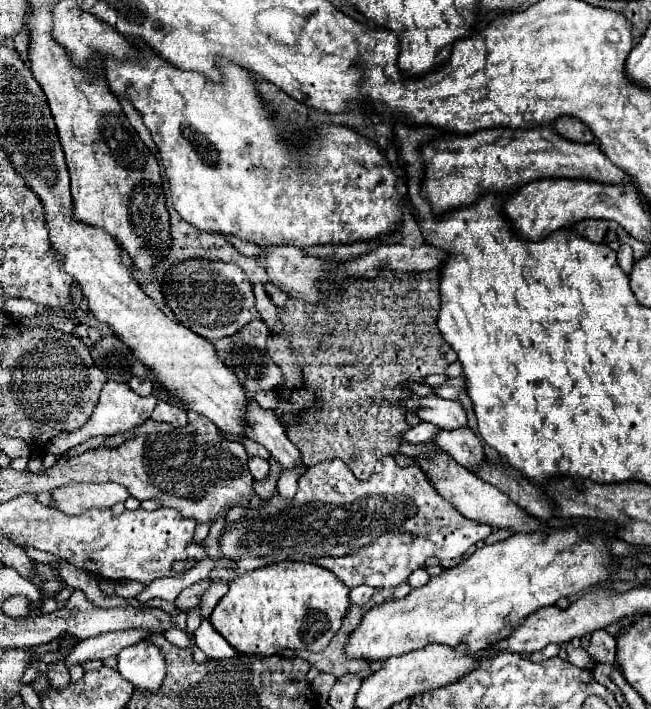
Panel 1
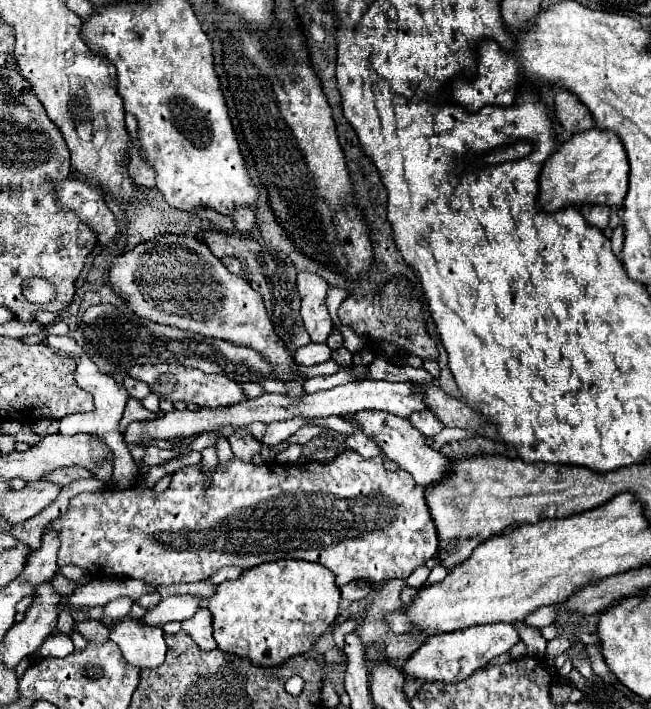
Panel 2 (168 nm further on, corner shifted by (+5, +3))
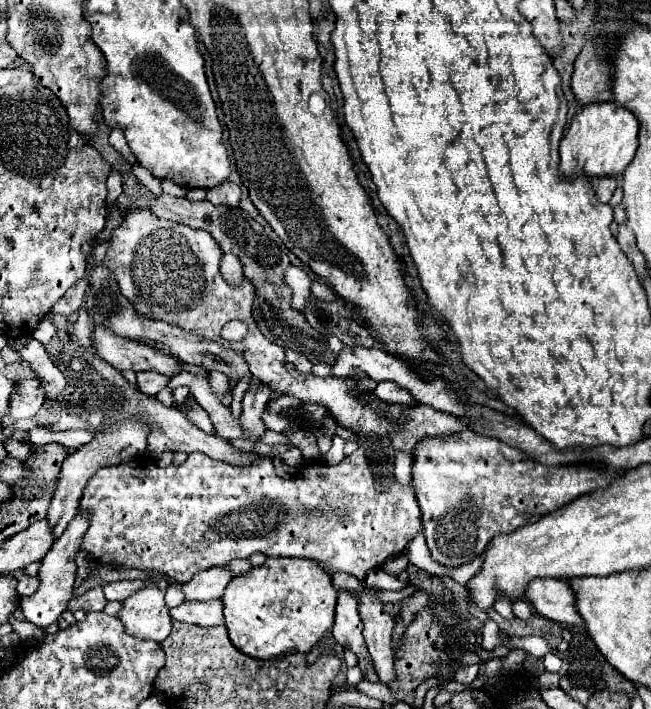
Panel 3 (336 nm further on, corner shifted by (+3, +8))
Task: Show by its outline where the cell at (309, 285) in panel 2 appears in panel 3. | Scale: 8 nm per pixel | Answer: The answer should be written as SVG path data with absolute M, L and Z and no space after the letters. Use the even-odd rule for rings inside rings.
M290 266L288 272L284 272L284 280L294 290L290 306L294 310L302 310L306 300L308 300L308 296L310 296L310 278L308 278L308 274L302 268Z

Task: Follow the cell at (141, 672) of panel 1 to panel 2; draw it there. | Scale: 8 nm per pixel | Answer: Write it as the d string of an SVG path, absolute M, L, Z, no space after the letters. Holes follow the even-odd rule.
M126 617L110 631L110 639L120 647L124 661L132 667L156 669L164 661L166 643L160 627L138 625L138 619Z

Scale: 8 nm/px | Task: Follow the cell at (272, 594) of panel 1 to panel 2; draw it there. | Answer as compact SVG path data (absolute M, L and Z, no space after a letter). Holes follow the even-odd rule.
M280 559L274 563L262 563L248 571L244 571L234 581L224 581L216 587L216 593L206 601L206 607L212 613L214 639L218 649L236 653L252 661L254 665L280 665L286 657L294 657L296 653L306 653L314 647L316 639L336 621L340 615L340 589L334 583L334 575L310 561L292 561Z

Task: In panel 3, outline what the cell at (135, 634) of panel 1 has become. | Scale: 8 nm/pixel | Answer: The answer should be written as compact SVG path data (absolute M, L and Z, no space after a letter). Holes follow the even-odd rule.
M228 564L212 566L204 572L198 572L190 582L182 584L186 600L212 600L220 598L224 594L224 588L234 578L234 572L228 568Z

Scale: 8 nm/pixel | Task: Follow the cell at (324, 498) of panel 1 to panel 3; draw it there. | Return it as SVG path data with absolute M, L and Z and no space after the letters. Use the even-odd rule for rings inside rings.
M362 446L336 466L310 464L290 480L278 478L274 474L274 464L268 458L258 460L252 468L244 470L212 460L202 452L192 452L184 464L168 468L160 468L158 464L148 462L148 456L140 456L124 464L100 468L88 480L84 492L80 508L88 508L92 518L82 550L86 548L86 552L102 564L160 572L178 584L190 582L194 574L204 568L234 558L248 558L256 552L266 556L310 558L328 574L346 572L364 580L368 570L380 568L386 558L400 554L422 530L414 488L402 488L394 482L388 492L374 490L374 476L370 474Z

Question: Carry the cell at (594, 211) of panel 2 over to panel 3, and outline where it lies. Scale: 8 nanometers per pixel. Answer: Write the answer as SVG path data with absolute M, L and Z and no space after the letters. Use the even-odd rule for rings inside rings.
M594 176L594 178L590 178L590 182L592 182L594 192L596 192L600 202L608 202L612 198L614 188L616 188L616 178L614 176L598 176L598 178Z

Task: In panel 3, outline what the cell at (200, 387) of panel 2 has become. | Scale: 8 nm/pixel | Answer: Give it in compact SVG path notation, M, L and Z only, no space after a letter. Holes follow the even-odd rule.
M94 326L90 336L98 356L112 364L116 370L154 370L166 376L174 376L180 372L180 364L174 358L164 356L140 342L116 336L106 326Z

